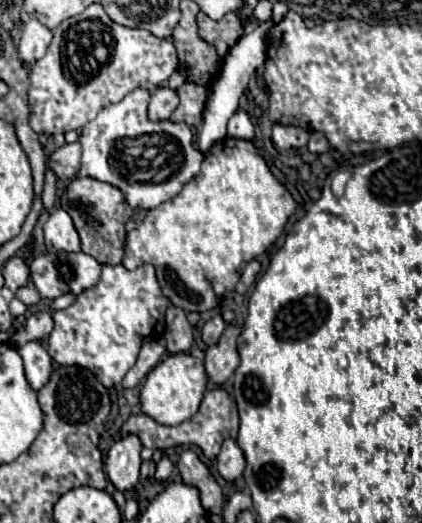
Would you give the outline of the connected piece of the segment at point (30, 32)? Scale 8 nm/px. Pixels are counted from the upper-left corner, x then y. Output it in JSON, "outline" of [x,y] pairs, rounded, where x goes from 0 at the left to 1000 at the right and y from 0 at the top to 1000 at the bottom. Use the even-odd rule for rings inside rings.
{"outline":[[[69,34],[55,50],[50,61],[50,80],[45,80],[45,111],[59,122],[88,119],[97,107],[107,107],[116,92],[116,76],[126,73],[126,61],[107,54],[92,38]]]}

